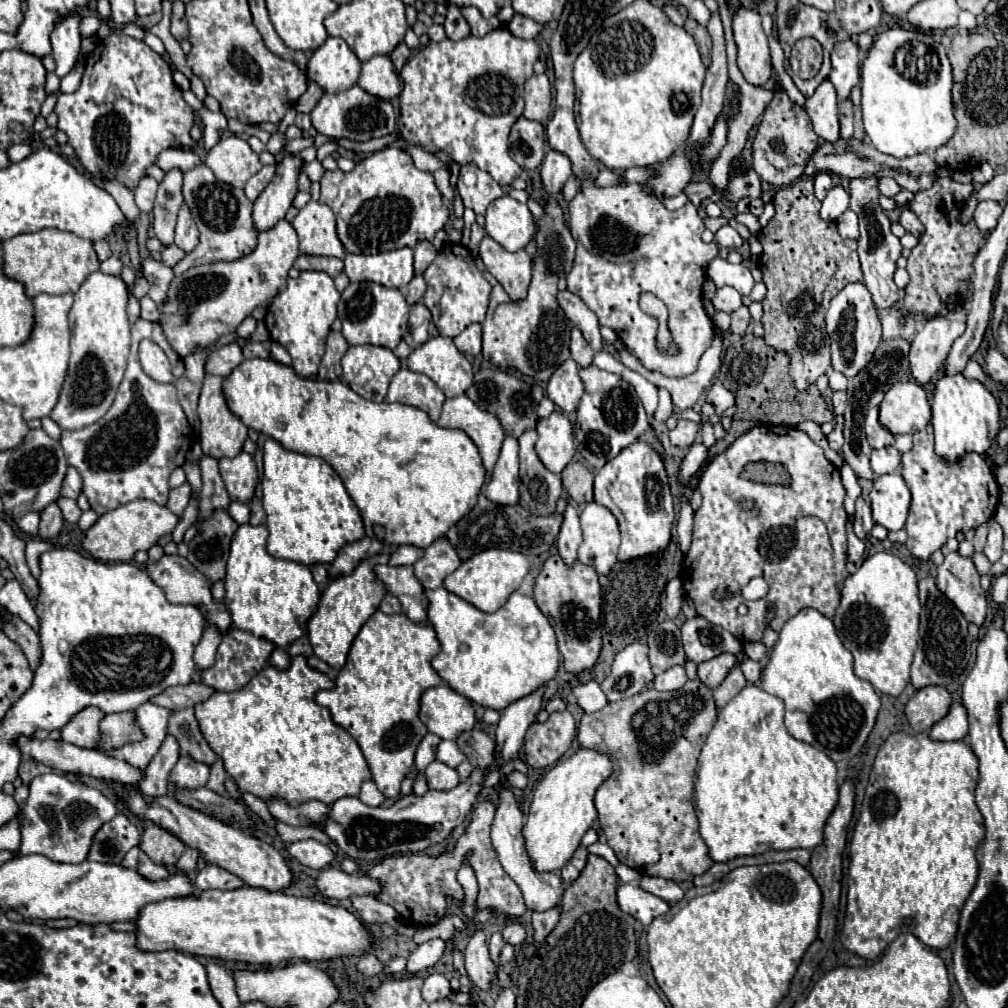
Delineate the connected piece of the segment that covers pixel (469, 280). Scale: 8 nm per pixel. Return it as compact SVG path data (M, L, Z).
M445 245L439 249L437 259L423 273L427 283L427 293L423 297L425 307L431 311L433 321L437 325L439 335L455 337L471 323L483 323L485 311L489 305L491 285L483 277L483 273L475 267L473 257L463 245Z

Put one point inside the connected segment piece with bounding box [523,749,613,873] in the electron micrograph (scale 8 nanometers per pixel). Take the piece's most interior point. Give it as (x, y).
(562, 809)

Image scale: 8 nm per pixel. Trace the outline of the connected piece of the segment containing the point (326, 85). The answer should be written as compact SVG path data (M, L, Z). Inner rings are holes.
M329 37L309 59L307 77L319 83L325 93L343 91L357 83L361 63L349 45L339 37Z

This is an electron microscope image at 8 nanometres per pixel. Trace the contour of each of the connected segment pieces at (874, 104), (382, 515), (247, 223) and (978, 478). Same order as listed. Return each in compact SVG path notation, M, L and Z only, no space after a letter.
M901 27L883 31L881 35L877 35L867 59L861 65L861 113L865 133L879 151L897 159L911 157L921 151L935 151L937 147L945 145L957 129L951 93L953 71L946 50L940 43L932 45L940 60L939 73L933 85L909 81L895 69L895 51L911 39L917 39L915 31L907 31Z
M259 357L239 363L223 379L223 395L231 413L239 415L249 429L279 441L289 451L315 455L327 461L343 479L347 493L359 507L367 537L379 539L385 545L429 547L475 507L475 499L483 487L485 469L475 443L459 429L443 429L431 423L427 413L417 407L403 403L373 403L341 381L303 379L293 367Z
M199 165L183 175L183 199L199 229L199 245L172 268L175 275L183 273L195 263L201 265L213 261L235 261L239 257L249 255L255 249L257 231L253 229L251 219L253 203L245 197L241 189L217 181L209 167Z
M931 425L913 435L913 449L903 453L901 463L903 479L913 495L905 523L905 531L909 535L905 545L917 559L929 559L931 553L947 543L947 539L957 533L967 533L993 517L999 505L999 485L991 467L977 453L965 455L957 465L945 465L933 451Z

